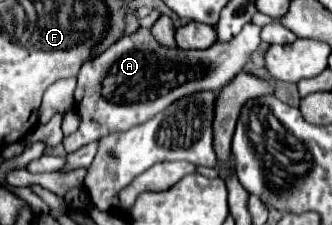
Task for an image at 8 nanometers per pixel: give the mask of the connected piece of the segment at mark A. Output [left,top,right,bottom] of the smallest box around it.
[63,23,261,153]

